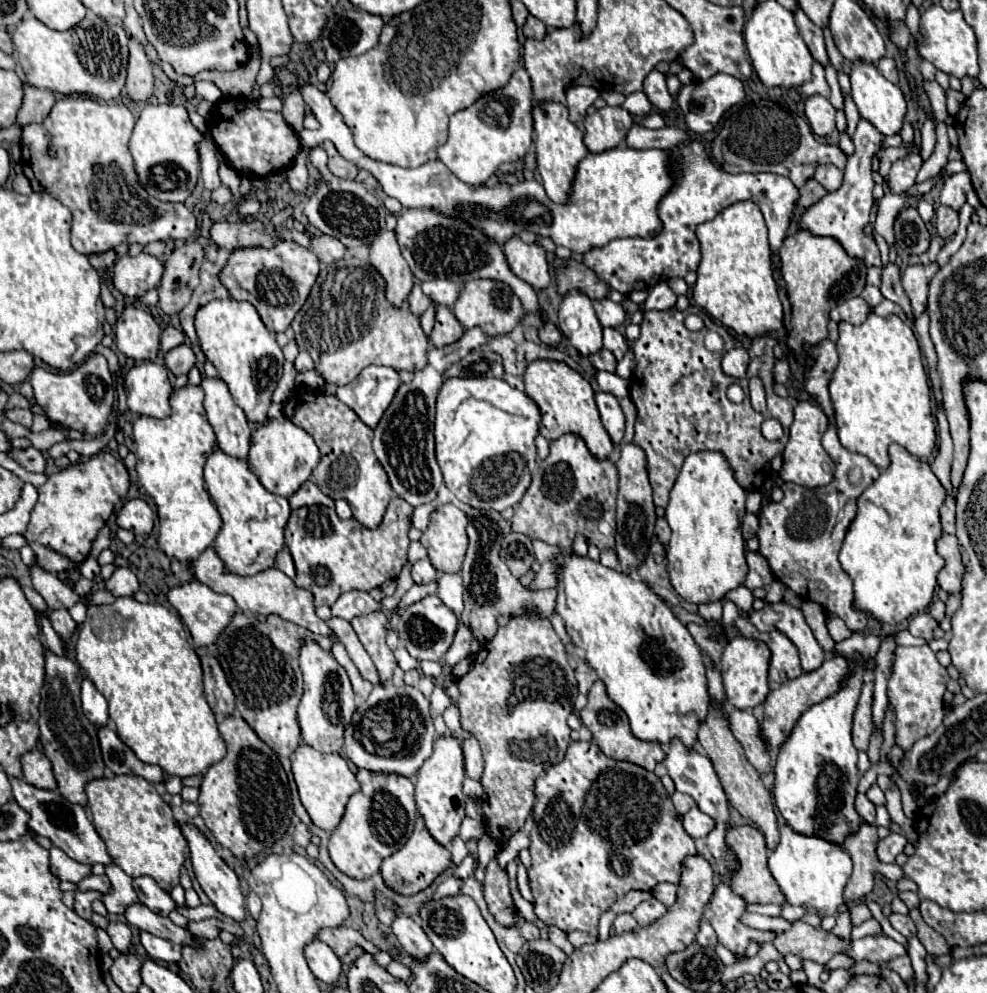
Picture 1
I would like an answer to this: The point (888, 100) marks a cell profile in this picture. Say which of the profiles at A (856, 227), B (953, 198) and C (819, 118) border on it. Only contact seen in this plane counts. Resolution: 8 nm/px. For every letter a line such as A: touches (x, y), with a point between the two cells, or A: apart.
A: touches (873, 125)
B: apart
C: apart

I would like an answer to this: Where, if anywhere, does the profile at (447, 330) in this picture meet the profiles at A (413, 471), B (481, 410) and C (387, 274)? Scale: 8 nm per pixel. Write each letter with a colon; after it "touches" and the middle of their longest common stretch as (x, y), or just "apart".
A: touches (448, 344)
B: apart
C: apart

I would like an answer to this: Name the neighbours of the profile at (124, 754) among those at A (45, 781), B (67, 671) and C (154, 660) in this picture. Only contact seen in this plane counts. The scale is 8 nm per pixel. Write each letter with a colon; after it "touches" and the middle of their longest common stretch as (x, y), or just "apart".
A: apart
B: touches (99, 747)
C: touches (133, 751)

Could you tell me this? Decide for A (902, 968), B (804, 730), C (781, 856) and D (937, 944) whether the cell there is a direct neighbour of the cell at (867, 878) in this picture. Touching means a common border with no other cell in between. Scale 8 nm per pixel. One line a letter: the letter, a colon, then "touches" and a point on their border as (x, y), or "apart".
A: apart
B: touches (851, 832)
C: touches (851, 871)
D: apart

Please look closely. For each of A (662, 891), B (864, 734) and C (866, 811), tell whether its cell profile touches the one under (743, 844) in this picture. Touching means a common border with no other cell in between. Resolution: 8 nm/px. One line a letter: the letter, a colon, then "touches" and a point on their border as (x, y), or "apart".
A: apart
B: apart
C: apart

